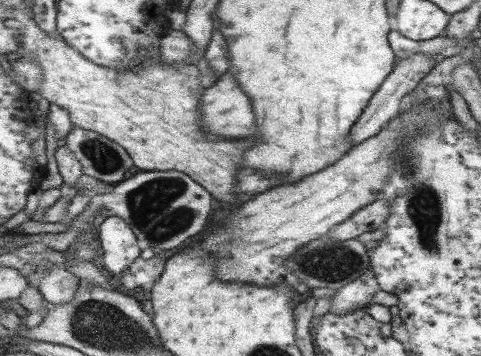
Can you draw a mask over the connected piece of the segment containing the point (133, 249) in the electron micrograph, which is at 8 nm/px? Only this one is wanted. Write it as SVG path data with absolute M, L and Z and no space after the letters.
M111 214L101 226L106 273L124 274L142 256L136 231L117 214Z

